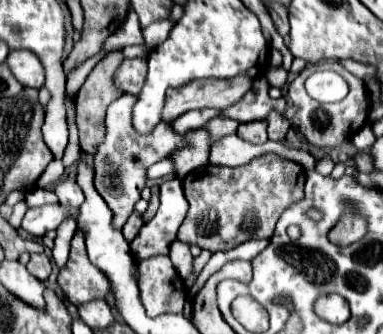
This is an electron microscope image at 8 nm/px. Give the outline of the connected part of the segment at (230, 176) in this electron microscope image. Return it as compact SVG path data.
M261 155L241 167L215 167L215 165L199 167L195 173L191 171L183 179L189 211L179 229L179 241L189 245L199 245L201 249L211 249L215 253L215 251L233 249L249 239L271 239L279 215L291 203L303 199L303 185L305 185L305 169L299 163L281 159L277 155Z

